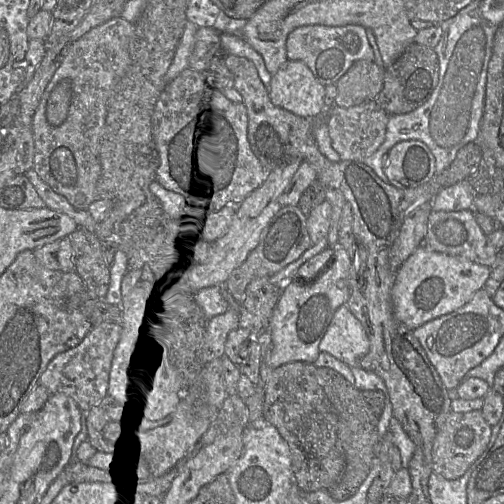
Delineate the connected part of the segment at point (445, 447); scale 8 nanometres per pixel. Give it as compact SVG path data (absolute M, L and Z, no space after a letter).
M481 410L451 411L434 439L432 449L433 472L447 480L454 480L463 476L488 447L491 433L492 426L486 422Z

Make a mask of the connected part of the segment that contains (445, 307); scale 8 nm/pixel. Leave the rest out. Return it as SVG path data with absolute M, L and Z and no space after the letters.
M422 244L397 270L391 291L393 314L398 321L414 330L468 303L478 290L484 288L490 273L490 267L433 251Z

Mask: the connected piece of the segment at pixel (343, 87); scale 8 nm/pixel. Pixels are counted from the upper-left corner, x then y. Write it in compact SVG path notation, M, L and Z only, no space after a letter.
M375 61L355 62L336 83L335 105L348 108L374 101L383 88L384 70Z

